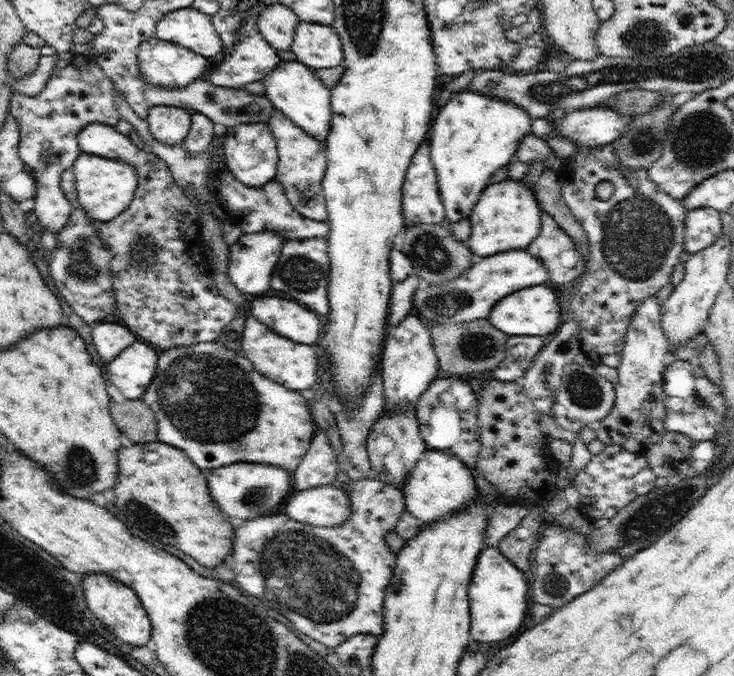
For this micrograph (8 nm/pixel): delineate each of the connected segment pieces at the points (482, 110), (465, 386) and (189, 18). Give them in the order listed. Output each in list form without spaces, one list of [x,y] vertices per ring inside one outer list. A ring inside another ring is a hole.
[[[476,90],[452,92],[448,103],[438,109],[428,139],[448,224],[469,218],[496,170],[515,159],[516,149],[532,130],[532,120],[524,108]]]
[[[455,376],[436,378],[416,401],[416,417],[422,440],[428,449],[448,451],[460,458],[468,469],[476,468],[480,455],[478,398],[476,388]]]
[[[191,6],[164,15],[156,25],[156,37],[179,44],[206,58],[214,58],[224,50],[211,17]]]

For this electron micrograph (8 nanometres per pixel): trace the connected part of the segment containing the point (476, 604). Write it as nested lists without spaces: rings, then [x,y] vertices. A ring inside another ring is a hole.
[[[498,546],[484,547],[473,568],[467,592],[470,601],[471,639],[480,644],[496,643],[516,632],[531,607],[530,580],[530,576],[516,568],[516,565],[500,552]]]

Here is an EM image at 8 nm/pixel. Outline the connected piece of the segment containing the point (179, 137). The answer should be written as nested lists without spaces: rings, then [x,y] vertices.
[[[160,105],[148,109],[150,133],[166,145],[182,144],[192,125],[192,112],[180,107]]]

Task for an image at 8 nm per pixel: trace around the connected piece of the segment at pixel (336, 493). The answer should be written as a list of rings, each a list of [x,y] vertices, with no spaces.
[[[330,484],[291,493],[285,513],[301,523],[331,527],[344,523],[350,511],[348,494]]]

